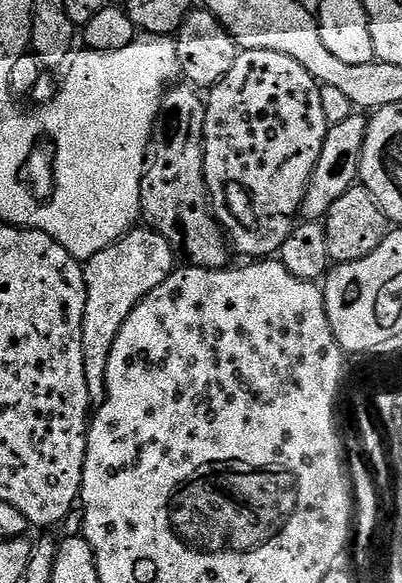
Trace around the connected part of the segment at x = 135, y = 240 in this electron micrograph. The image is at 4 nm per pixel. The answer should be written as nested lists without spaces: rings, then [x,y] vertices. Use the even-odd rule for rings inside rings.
[[[134,227],[114,245],[84,262],[87,307],[83,315],[83,371],[87,375],[90,402],[104,401],[111,347],[115,347],[115,339],[134,307],[172,275],[173,260],[175,254],[163,235],[151,227]]]

